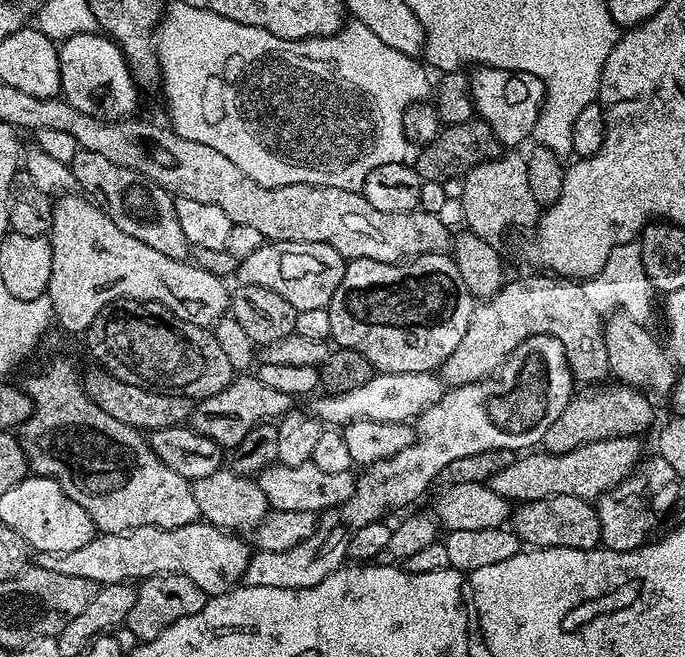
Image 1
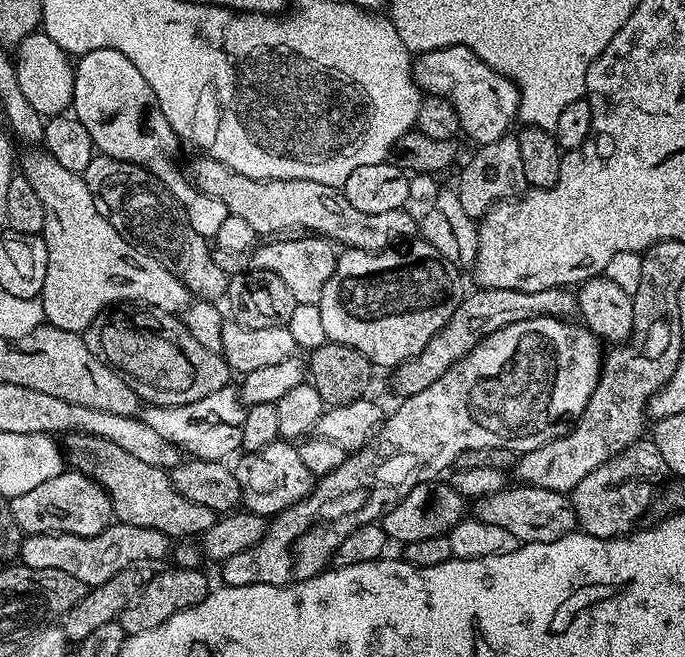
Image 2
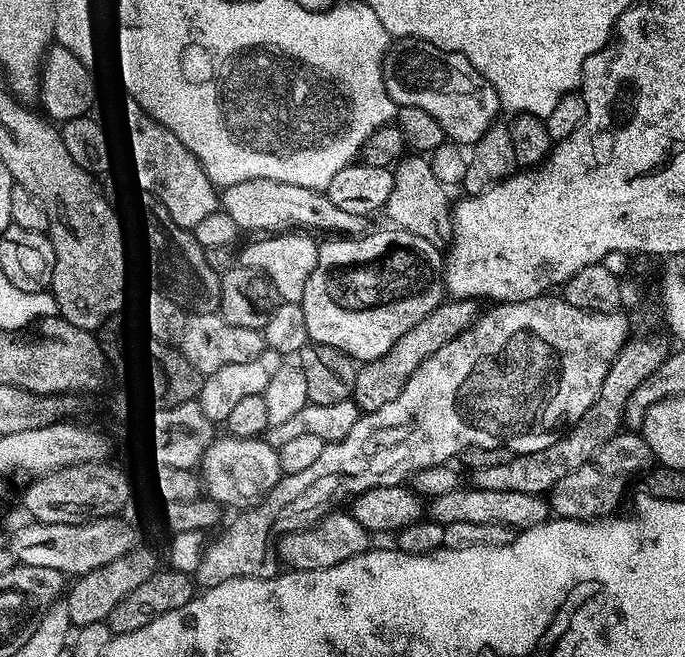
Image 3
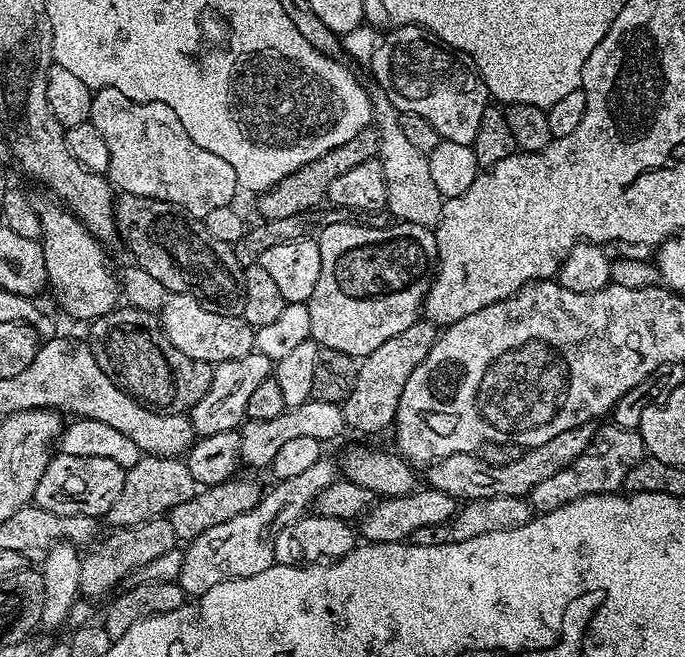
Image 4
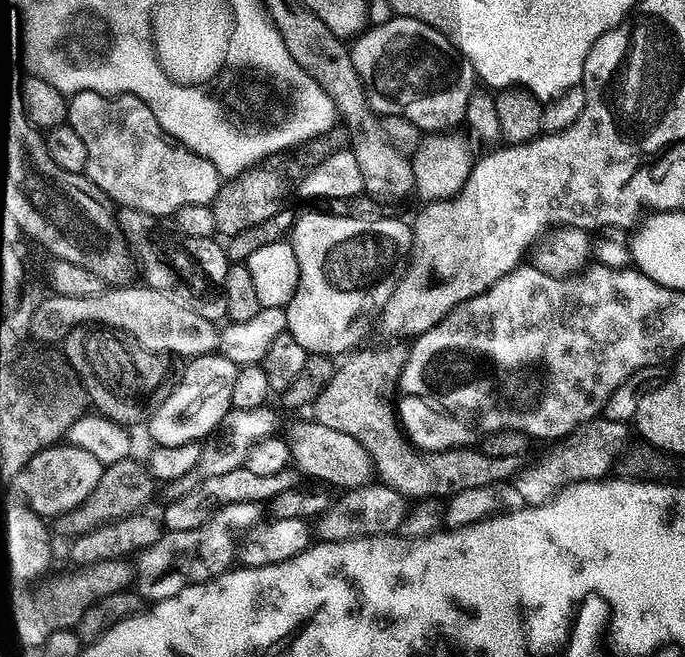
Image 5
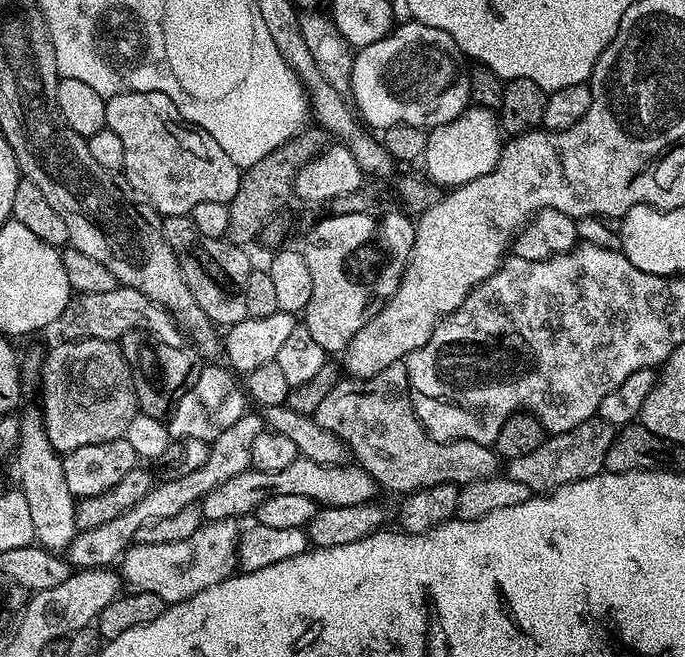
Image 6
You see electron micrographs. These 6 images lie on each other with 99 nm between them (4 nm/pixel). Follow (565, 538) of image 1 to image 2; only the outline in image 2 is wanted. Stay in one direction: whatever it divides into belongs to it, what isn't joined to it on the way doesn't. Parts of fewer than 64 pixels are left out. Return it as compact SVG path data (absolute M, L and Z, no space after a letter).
M506 486L501 492L479 497L475 501L475 519L490 526L502 526L502 530L514 534L514 538L518 538L521 544L554 542L566 534L577 531L576 511L573 510L571 499L565 493L525 486L515 487Z

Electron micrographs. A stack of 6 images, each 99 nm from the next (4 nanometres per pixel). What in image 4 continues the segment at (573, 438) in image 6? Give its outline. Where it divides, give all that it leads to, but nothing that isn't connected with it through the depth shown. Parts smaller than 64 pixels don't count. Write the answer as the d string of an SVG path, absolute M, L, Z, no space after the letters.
M605 423L605 428L597 427L592 443L580 456L574 458L565 469L558 470L550 478L543 479L538 486L534 486L526 499L532 505L532 511L543 514L550 510L558 510L570 502L583 496L603 496L616 494L623 489L626 474L631 470L628 460L636 459L636 448L616 448L616 444L644 444L639 431L631 428L620 428L617 424Z

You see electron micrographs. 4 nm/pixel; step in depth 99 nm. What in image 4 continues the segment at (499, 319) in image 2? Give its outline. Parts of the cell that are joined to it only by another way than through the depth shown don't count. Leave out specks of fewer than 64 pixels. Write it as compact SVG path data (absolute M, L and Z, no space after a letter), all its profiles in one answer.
M421 320L406 327L398 336L383 339L377 350L372 351L360 363L358 381L342 407L345 423L364 434L376 434L395 423L402 390L410 374L426 358L439 334L437 325Z

